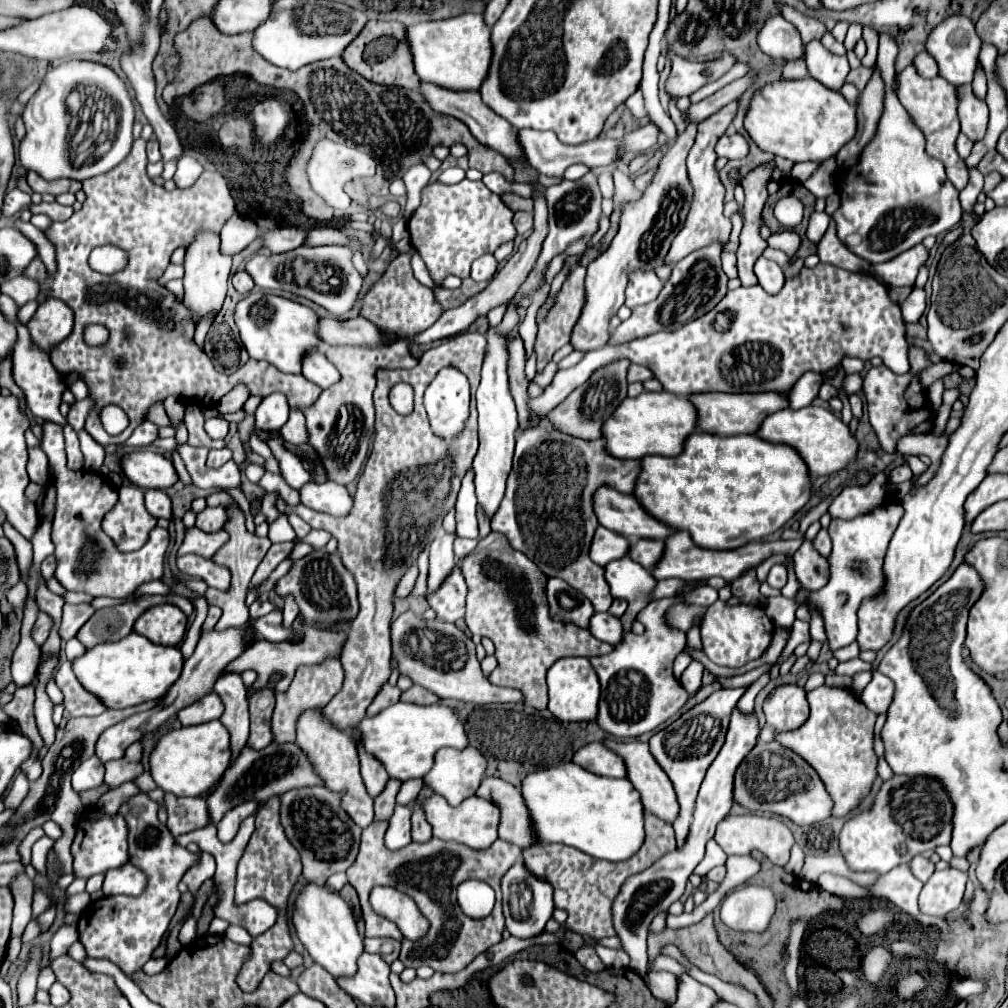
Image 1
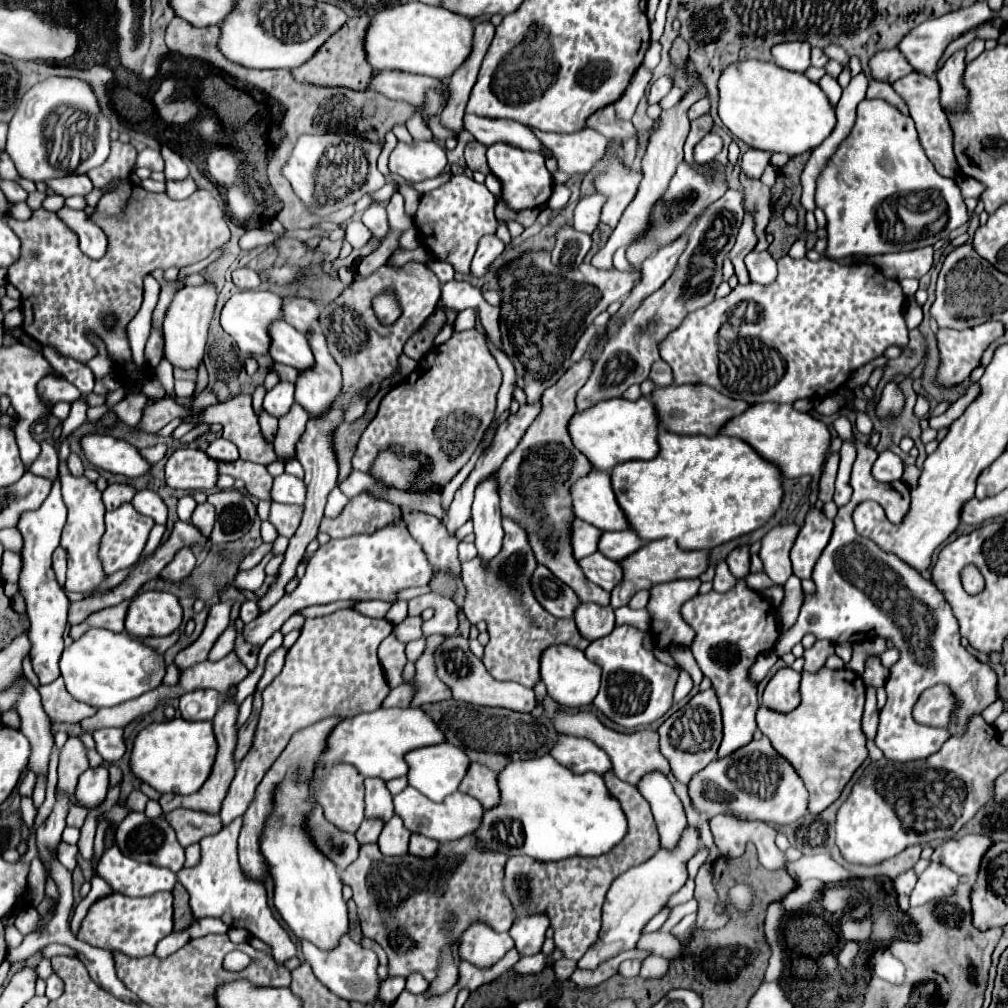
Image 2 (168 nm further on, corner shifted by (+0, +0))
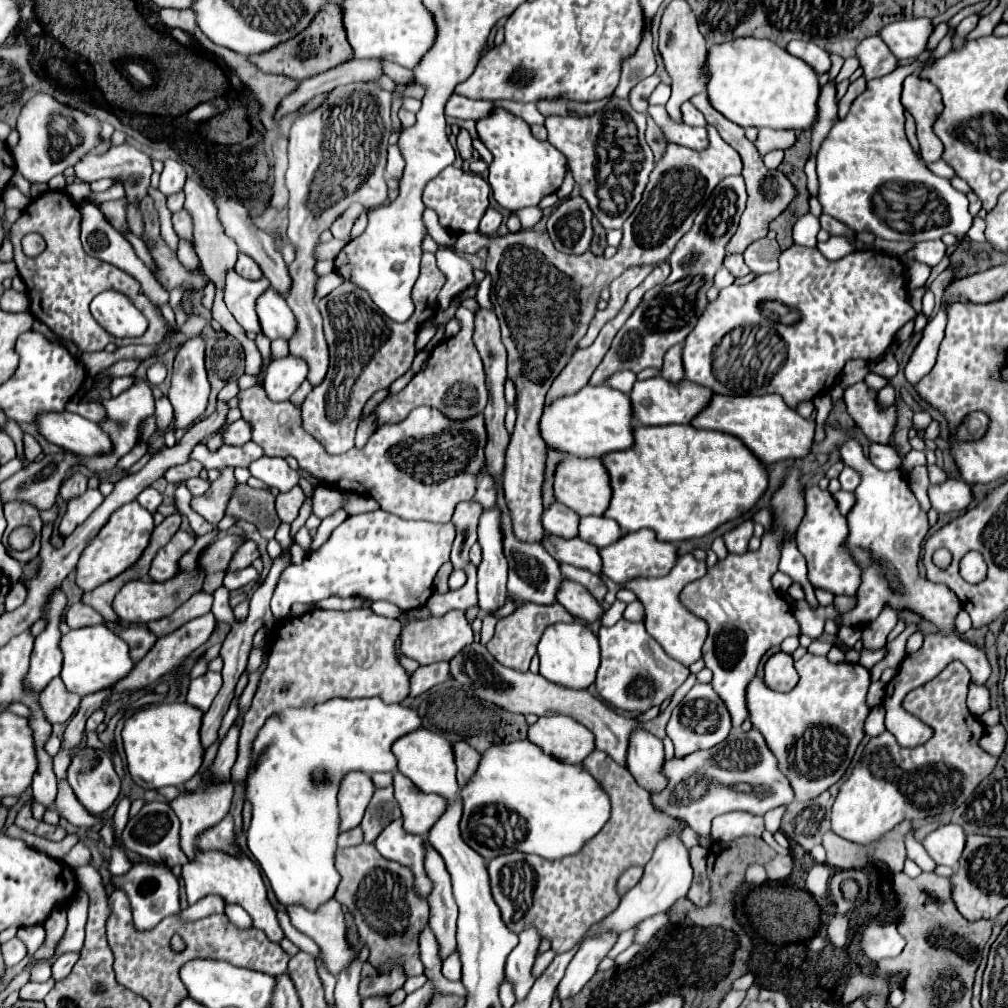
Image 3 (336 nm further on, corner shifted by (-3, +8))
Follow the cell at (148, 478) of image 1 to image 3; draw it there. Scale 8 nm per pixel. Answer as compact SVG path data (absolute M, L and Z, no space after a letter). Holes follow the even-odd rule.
M70 411L42 413L36 417L34 425L46 441L74 453L96 455L112 449L110 437L100 431L96 423L86 421L84 417Z

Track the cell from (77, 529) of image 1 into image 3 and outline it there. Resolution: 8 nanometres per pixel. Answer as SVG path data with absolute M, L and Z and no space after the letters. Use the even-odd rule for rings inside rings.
M88 489L84 495L68 503L68 511L60 523L60 535L68 537L80 523L84 523L104 501L104 495L98 489Z

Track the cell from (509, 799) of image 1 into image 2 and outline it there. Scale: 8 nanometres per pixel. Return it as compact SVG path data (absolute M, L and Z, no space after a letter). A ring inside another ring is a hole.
M471 763L459 791L475 797L477 801L481 801L481 805L485 809L493 809L493 805L501 803L497 773L493 773L491 769L485 769L485 765Z

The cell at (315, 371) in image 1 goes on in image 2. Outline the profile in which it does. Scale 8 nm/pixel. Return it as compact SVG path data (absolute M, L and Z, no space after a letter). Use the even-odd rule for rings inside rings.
M277 321L269 327L271 333L271 357L277 363L291 365L299 371L313 367L313 351L309 349L309 341L303 333L293 329L285 321Z

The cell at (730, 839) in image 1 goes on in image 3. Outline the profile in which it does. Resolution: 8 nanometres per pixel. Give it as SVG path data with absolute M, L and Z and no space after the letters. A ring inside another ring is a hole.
M732 811L714 817L712 837L716 841L732 841L744 835L760 837L764 831L764 819L746 811Z

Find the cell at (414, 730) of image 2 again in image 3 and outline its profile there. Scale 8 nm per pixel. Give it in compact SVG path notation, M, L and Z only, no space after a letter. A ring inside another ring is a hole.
M332 699L312 707L284 709L268 717L252 741L254 763L244 785L244 801L252 805L252 819L246 837L248 849L260 863L282 905L302 903L308 909L316 909L334 897L340 883L340 875L334 867L336 839L340 833L336 805L340 781L350 771L364 771L370 775L378 771L394 771L396 757L390 751L392 743L418 727L422 727L422 721L416 711L398 703L386 705L380 699Z

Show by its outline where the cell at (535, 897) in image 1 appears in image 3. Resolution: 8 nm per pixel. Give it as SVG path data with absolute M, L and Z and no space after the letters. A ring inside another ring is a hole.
M524 929L520 933L520 943L512 949L512 953L506 959L506 969L504 969L506 981L514 985L514 997L518 1001L522 1001L528 995L534 983L532 967L538 945L540 945L540 935L536 933L536 929Z

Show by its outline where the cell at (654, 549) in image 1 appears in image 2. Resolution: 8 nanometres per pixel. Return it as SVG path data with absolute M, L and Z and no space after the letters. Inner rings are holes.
M631 529L607 531L607 533L603 533L603 537L599 541L599 551L613 561L623 561L625 557L633 555L635 549L639 549L643 545L645 545L645 541L641 537L637 537L637 533Z

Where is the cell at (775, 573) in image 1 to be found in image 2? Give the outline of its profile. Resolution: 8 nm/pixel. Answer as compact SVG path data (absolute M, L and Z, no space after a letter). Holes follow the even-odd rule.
M779 525L773 531L769 531L761 541L763 547L759 551L759 557L763 561L763 569L767 577L775 585L783 585L793 573L789 551L793 547L797 533L799 533L797 525Z

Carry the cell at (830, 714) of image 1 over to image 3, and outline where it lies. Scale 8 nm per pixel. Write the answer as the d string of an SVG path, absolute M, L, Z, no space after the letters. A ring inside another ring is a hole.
M812 653L798 659L794 667L800 681L792 691L776 693L760 677L754 677L746 689L746 705L752 727L764 735L768 749L792 785L796 801L810 801L846 773L864 737L864 719L870 711L866 705L870 671L858 663L834 665Z

